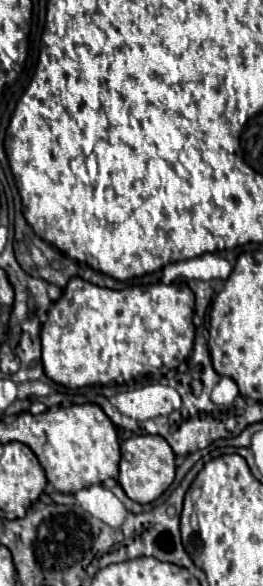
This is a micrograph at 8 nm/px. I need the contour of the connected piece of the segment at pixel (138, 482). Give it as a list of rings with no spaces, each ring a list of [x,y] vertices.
[[[131,436],[127,438],[121,448],[125,452],[131,454],[131,460],[121,460],[119,464],[119,484],[125,490],[125,494],[139,502],[139,504],[149,504],[153,500],[157,500],[173,482],[175,478],[175,454],[171,450],[171,446],[167,444],[167,440],[163,436]]]

